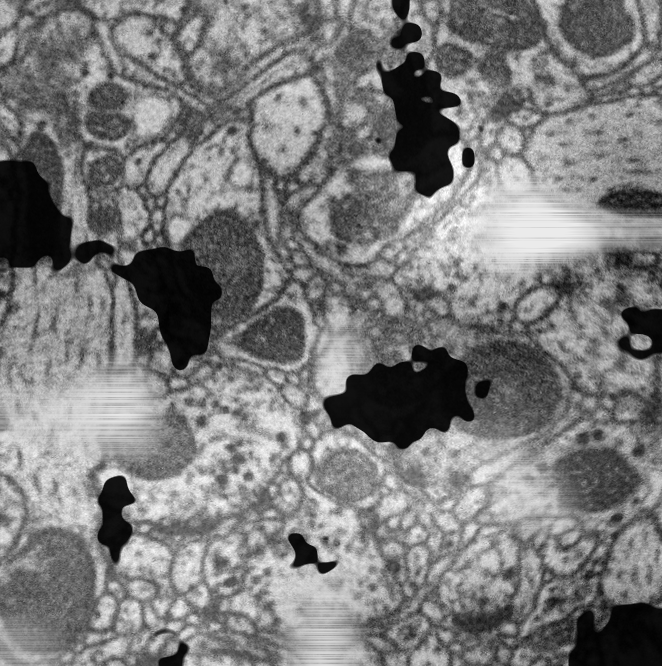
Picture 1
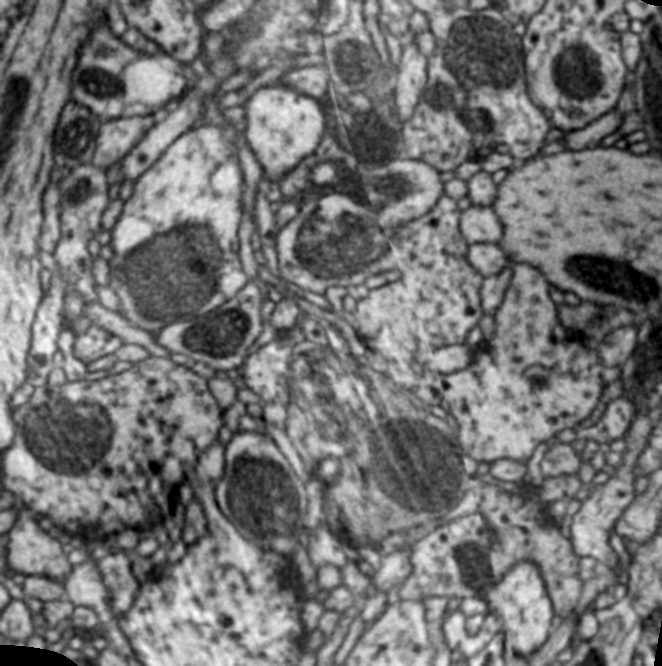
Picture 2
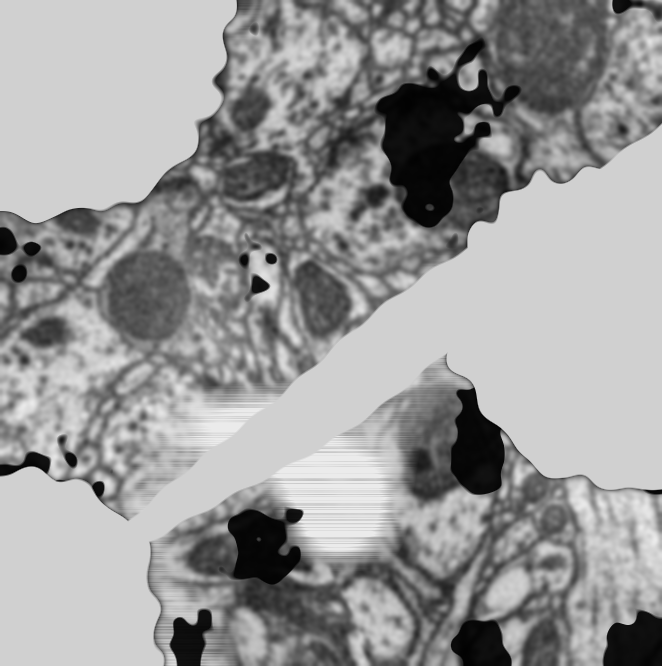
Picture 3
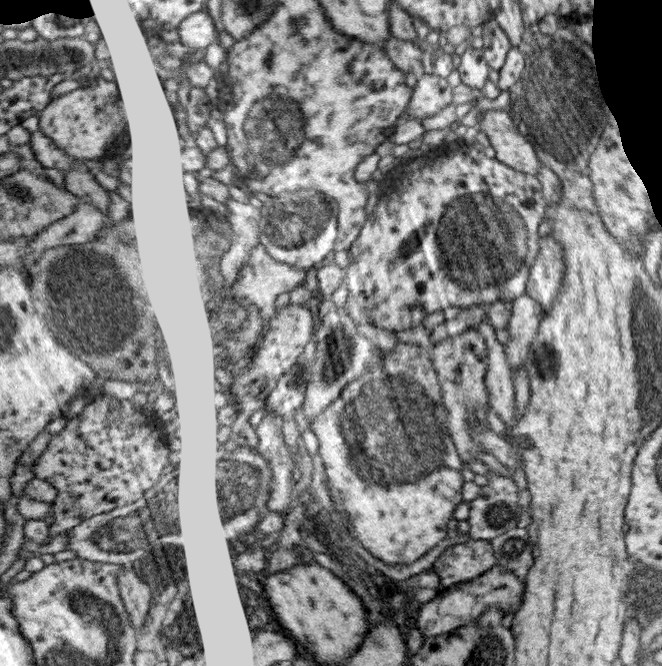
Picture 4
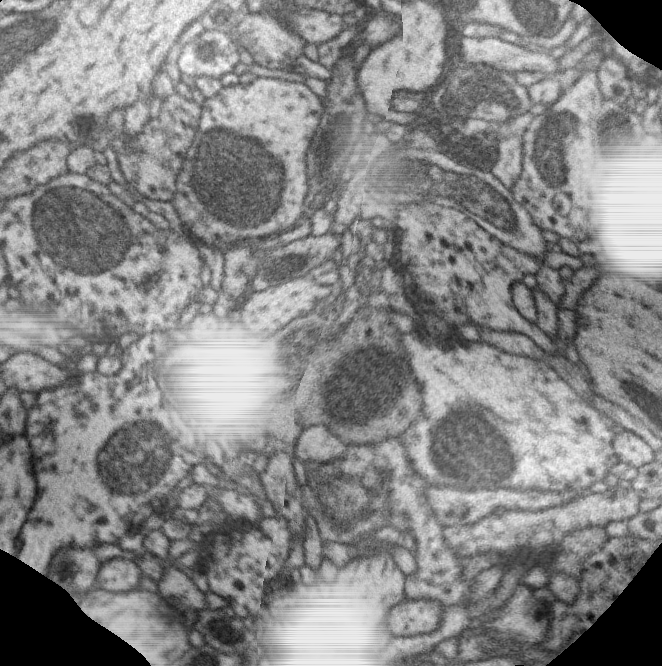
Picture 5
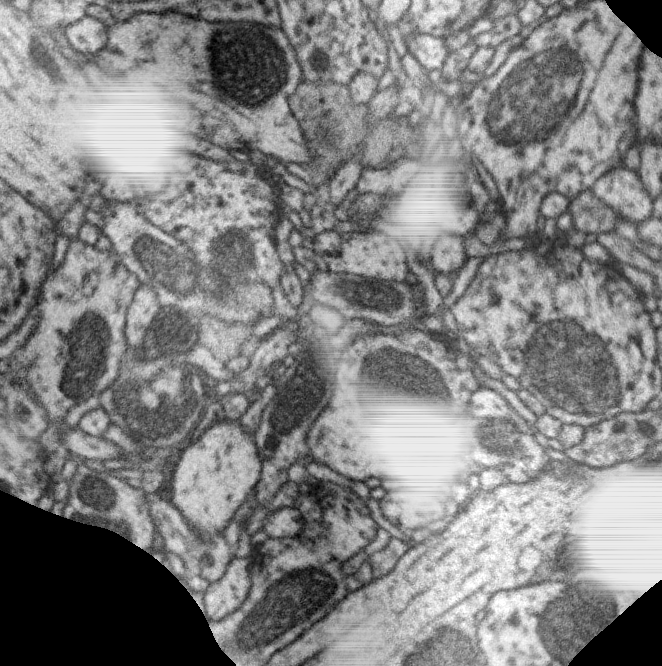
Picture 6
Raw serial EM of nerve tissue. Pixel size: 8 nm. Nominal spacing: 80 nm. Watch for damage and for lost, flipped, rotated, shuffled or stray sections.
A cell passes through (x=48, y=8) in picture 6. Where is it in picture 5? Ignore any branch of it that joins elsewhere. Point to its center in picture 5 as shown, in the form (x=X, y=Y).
(x=652, y=478)

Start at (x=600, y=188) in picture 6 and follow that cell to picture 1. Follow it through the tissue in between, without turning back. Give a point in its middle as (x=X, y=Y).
(x=185, y=573)

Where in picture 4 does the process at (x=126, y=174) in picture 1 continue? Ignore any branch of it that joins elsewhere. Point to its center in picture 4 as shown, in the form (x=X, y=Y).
(x=466, y=562)

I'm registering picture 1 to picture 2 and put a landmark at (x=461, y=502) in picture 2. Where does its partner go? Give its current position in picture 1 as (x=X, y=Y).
(x=563, y=415)

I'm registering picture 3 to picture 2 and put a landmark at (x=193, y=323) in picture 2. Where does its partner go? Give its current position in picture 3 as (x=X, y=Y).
(x=354, y=316)

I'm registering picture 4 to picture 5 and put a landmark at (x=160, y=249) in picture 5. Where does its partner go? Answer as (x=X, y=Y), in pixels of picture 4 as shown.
(x=414, y=290)

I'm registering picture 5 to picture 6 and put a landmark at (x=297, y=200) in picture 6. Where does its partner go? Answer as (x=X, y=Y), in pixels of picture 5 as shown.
(x=387, y=282)

